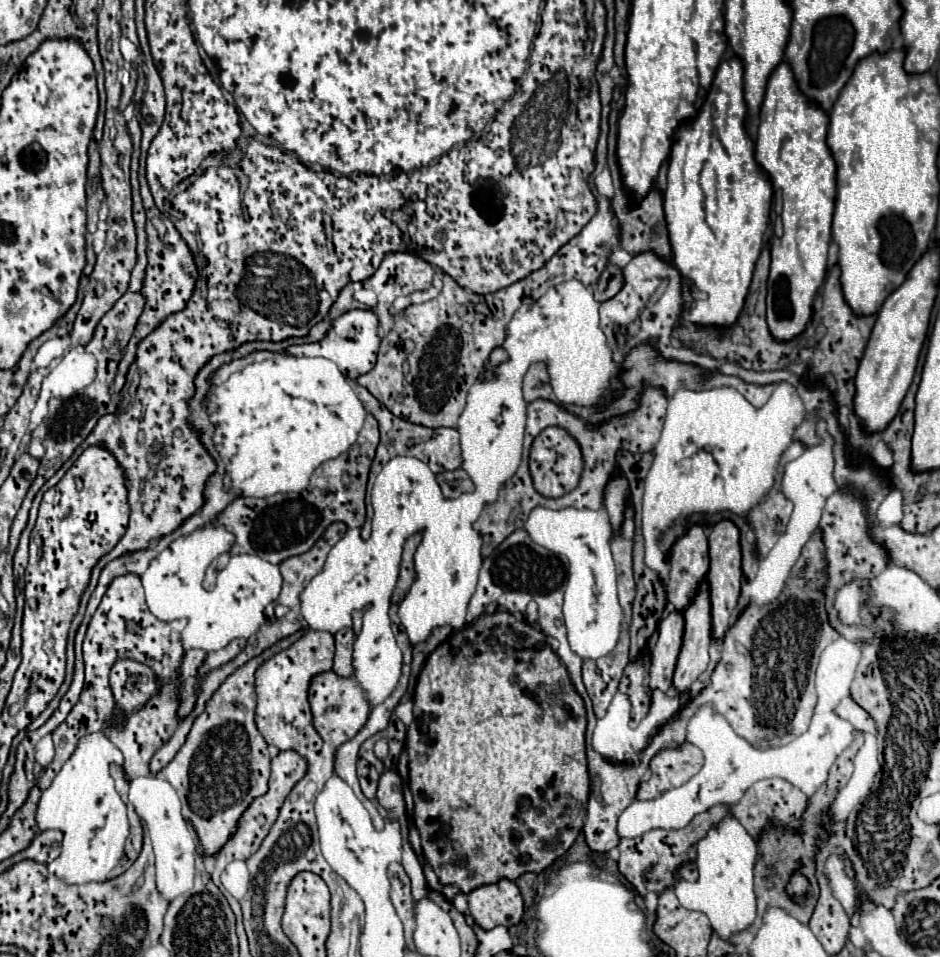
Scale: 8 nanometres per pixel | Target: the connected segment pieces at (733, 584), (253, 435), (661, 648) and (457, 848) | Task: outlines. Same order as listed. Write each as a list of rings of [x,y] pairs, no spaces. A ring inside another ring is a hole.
[[[720,520],[710,528],[710,602],[712,602],[712,634],[714,638],[724,638],[730,626],[730,612],[738,604],[740,580],[742,580],[742,548],[740,548],[740,530],[732,520]]]
[[[278,354],[276,358],[272,360],[264,360],[264,362],[254,362],[254,364],[248,364],[246,368],[234,372],[224,384],[218,386],[214,398],[210,400],[208,404],[208,412],[210,412],[210,422],[214,424],[214,432],[220,432],[220,436],[216,438],[214,434],[214,444],[216,444],[216,450],[226,466],[226,474],[224,478],[228,476],[228,490],[230,492],[236,492],[238,496],[252,496],[252,498],[264,498],[264,496],[274,496],[278,492],[302,492],[308,482],[310,482],[310,476],[312,472],[326,460],[332,460],[336,456],[340,456],[342,452],[346,452],[346,448],[352,446],[352,442],[356,442],[356,436],[364,424],[364,418],[366,418],[366,410],[362,408],[362,402],[358,400],[358,396],[354,394],[354,390],[350,388],[350,384],[346,382],[344,374],[338,370],[338,366],[326,358],[298,358],[298,356],[286,356],[286,354]]]
[[[670,610],[660,620],[658,642],[652,650],[650,690],[660,688],[662,692],[666,692],[672,686],[676,658],[682,648],[682,634],[684,634],[684,614],[680,610]]]
[[[500,610],[500,612],[492,612],[492,614],[482,614],[478,616],[474,622],[466,624],[462,630],[456,630],[452,632],[424,662],[422,670],[420,670],[420,676],[418,676],[418,684],[416,684],[416,690],[414,690],[414,720],[412,724],[408,726],[408,734],[406,734],[406,750],[408,750],[408,756],[410,756],[410,790],[412,790],[412,796],[414,796],[414,822],[420,830],[420,836],[422,836],[422,850],[430,862],[430,866],[434,868],[436,876],[440,878],[442,884],[456,884],[462,892],[470,892],[482,884],[494,884],[498,882],[500,878],[508,878],[508,880],[516,880],[520,874],[524,874],[526,870],[528,872],[542,872],[546,866],[550,866],[558,856],[562,856],[576,840],[576,836],[582,832],[584,828],[584,818],[586,818],[586,800],[588,800],[588,794],[590,794],[590,776],[588,776],[588,766],[586,766],[586,752],[584,752],[584,732],[586,732],[586,708],[584,708],[584,700],[580,698],[580,694],[574,690],[574,684],[568,676],[568,684],[566,684],[566,668],[560,664],[560,658],[558,654],[550,648],[550,642],[546,638],[546,634],[538,628],[534,628],[532,624],[526,622],[524,616],[520,614],[510,614],[506,610]],[[480,848],[482,852],[476,854],[474,850]]]

